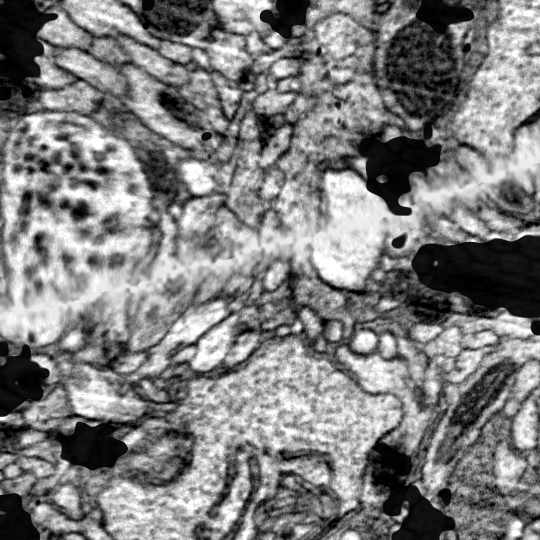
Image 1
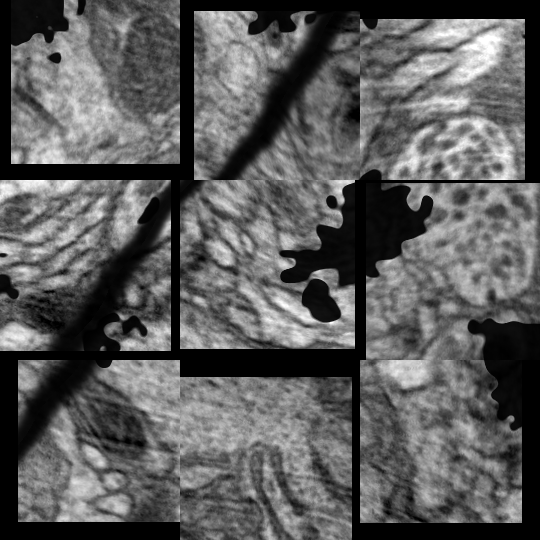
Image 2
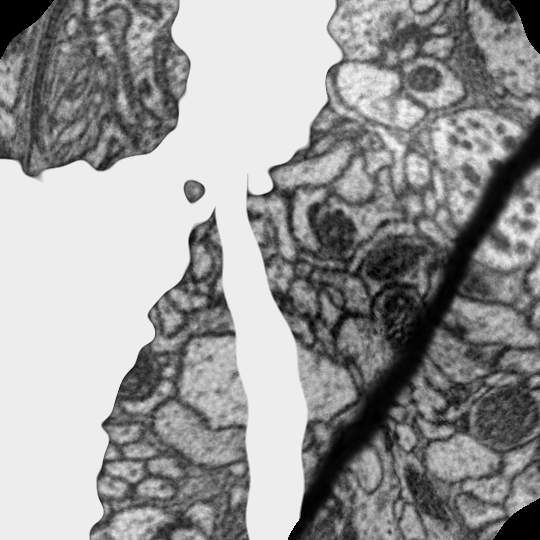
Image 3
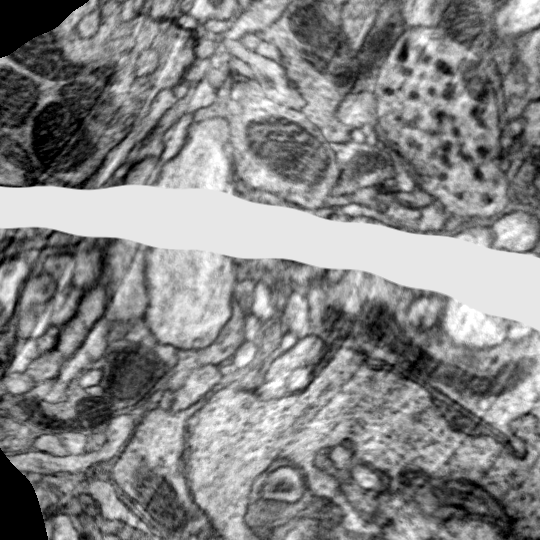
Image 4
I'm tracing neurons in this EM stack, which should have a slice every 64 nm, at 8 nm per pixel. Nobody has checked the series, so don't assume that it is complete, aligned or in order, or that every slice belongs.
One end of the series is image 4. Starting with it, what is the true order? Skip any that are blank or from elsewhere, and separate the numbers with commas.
4, 3, 2, 1

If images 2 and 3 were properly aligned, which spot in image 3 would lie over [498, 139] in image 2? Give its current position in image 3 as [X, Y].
[539, 188]

